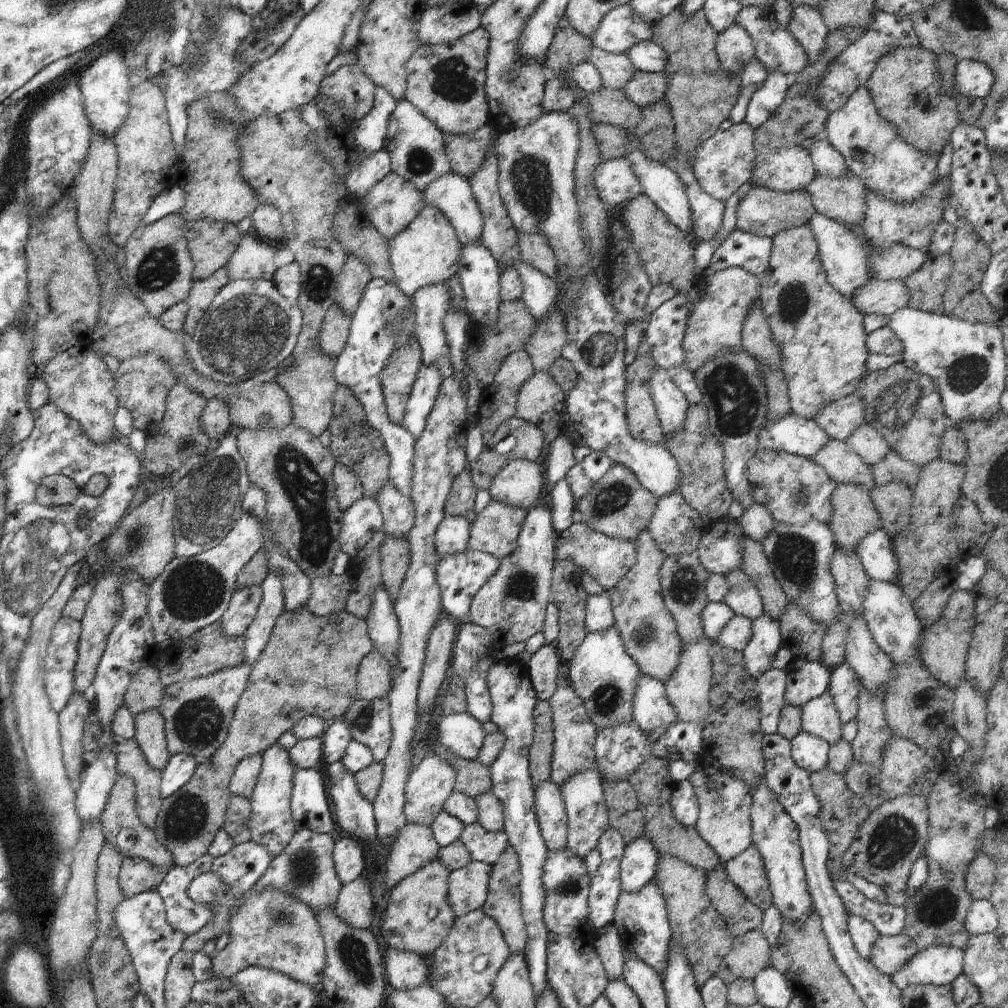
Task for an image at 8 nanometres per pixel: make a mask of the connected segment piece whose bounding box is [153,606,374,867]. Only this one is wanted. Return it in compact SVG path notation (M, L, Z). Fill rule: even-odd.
M306 606L298 612L282 612L266 644L260 660L251 666L248 685L236 706L234 718L224 744L216 754L198 765L192 779L176 794L161 800L161 810L153 829L158 842L172 854L175 866L186 867L208 853L218 830L222 829L231 793L229 784L234 770L244 758L261 755L266 748L274 746L282 734L289 732L296 722L306 715L318 716L325 720L337 720L348 712L357 699L357 674L364 656L372 652L373 645L367 636L367 624L347 611L328 617L314 616Z

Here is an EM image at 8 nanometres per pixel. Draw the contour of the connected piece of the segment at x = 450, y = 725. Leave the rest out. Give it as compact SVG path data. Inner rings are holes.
M469 713L444 716L438 724L436 740L456 757L474 761L484 741L482 724Z

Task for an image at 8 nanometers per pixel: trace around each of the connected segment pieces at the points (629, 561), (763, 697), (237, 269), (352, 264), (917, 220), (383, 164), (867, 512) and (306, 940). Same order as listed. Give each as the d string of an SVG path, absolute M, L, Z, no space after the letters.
M576 519L568 530L556 533L555 556L557 561L570 560L572 564L576 564L579 572L586 572L607 592L612 586L616 586L616 582L620 582L620 578L625 578L636 563L636 546L634 542L596 532L588 524Z
M769 669L764 674L760 674L755 681L760 704L760 730L764 735L777 733L780 712L787 704L786 674L782 670Z
M247 233L226 265L228 279L273 281L277 266L274 262L276 249L260 238Z
M347 256L342 275L334 283L336 295L334 303L344 310L350 318L356 314L366 286L373 280L368 268L356 256Z
M950 176L948 180L937 178L936 182L928 188L926 196L920 200L900 204L900 202L890 202L886 196L866 189L866 210L864 210L864 234L872 246L876 248L890 248L894 244L904 244L909 248L926 250L932 242L934 226L944 222L944 198L946 198L946 188L949 188Z
M385 148L378 152L368 152L364 160L358 162L356 168L350 170L345 186L349 194L364 197L382 178L391 173L391 159Z
M837 483L830 496L832 518L828 524L837 547L842 552L855 552L858 542L872 530L882 529L882 518L876 511L870 493L864 486Z
M266 888L250 896L250 900L230 918L230 939L226 948L211 957L215 976L228 977L248 966L258 966L290 976L308 986L320 986L326 967L326 948L317 915L310 906L294 896Z

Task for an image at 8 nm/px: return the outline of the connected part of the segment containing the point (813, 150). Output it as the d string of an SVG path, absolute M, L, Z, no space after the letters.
M824 136L815 138L807 145L808 156L817 175L842 178L847 167L842 156L827 142Z

